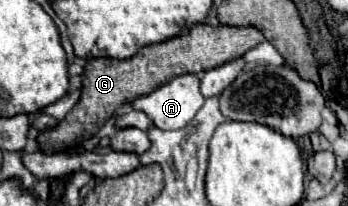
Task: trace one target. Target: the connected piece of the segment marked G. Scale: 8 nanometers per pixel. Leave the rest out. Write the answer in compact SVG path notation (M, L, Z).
M197 25L195 31L187 31L185 35L177 35L173 39L167 39L163 43L147 45L143 49L153 49L151 53L137 53L133 59L125 61L107 61L107 59L93 59L87 63L85 73L83 73L83 91L79 103L67 113L67 117L51 131L41 131L37 141L39 141L39 151L41 153L57 153L65 151L85 139L93 137L107 119L115 115L115 111L125 105L135 101L137 97L149 95L163 83L171 81L173 77L185 75L185 73L199 73L207 71L213 67L219 67L227 61L233 61L247 53L249 49L257 47L263 41L263 33L257 27L211 27L211 25Z

